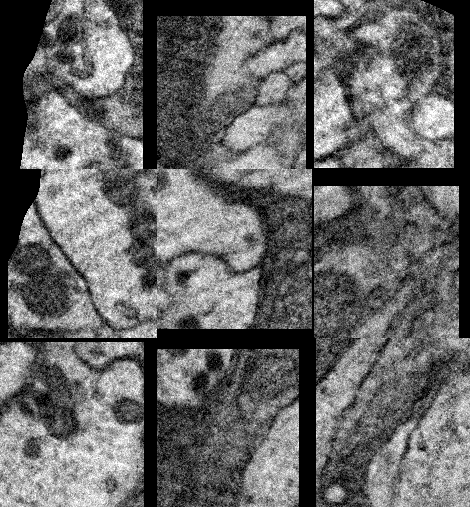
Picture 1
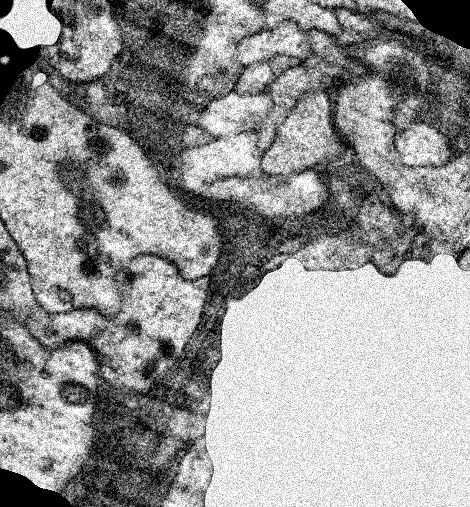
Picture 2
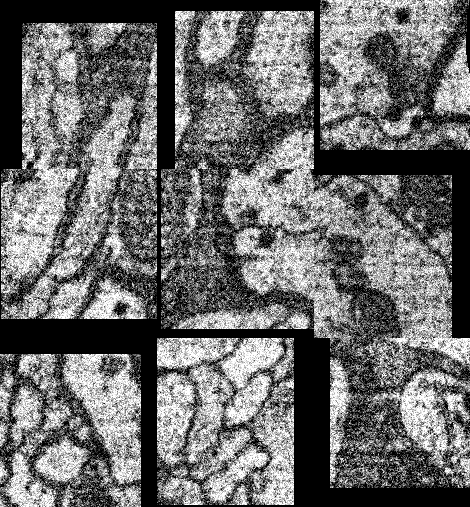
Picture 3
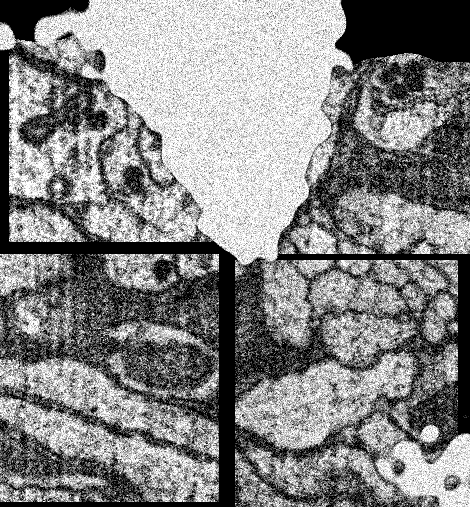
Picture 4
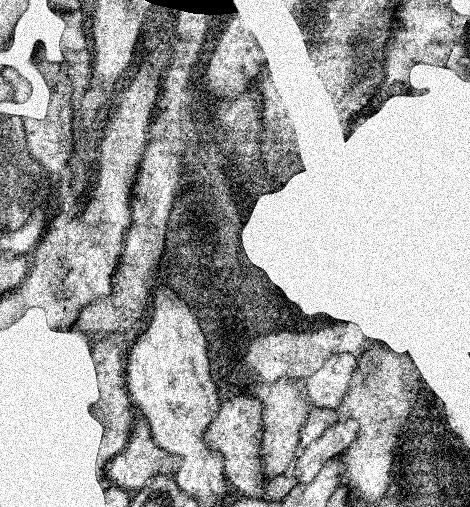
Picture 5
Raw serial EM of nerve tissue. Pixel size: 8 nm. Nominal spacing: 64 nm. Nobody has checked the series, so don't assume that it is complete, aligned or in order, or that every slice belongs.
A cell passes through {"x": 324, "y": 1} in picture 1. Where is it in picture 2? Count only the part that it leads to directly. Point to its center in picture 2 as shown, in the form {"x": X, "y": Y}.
{"x": 300, "y": 6}

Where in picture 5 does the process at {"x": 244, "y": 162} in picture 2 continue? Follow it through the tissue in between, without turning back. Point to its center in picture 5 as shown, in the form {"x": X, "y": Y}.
{"x": 352, "y": 336}

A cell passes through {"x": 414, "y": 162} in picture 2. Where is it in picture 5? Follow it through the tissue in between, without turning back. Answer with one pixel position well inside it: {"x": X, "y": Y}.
{"x": 141, "y": 461}

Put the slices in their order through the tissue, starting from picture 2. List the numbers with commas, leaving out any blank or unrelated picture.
2, 1, 3, 4, 5

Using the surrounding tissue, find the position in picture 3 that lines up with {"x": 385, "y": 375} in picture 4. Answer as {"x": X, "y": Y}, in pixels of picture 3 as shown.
{"x": 133, "y": 457}

